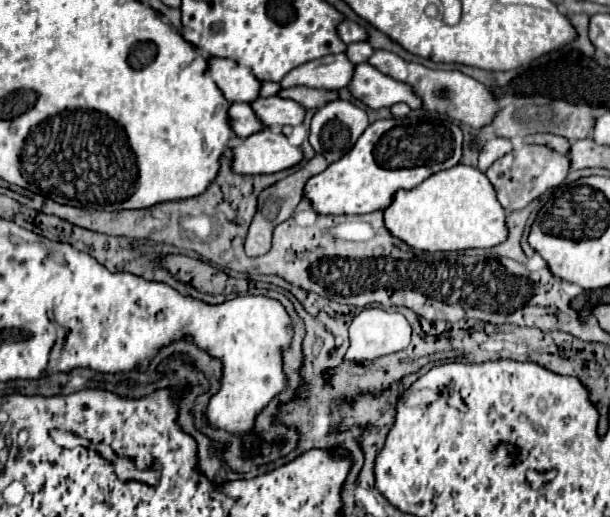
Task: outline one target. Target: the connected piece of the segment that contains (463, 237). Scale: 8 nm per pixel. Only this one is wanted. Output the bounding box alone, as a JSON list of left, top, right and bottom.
[384,164,508,252]

